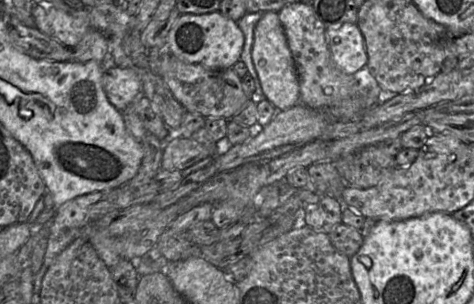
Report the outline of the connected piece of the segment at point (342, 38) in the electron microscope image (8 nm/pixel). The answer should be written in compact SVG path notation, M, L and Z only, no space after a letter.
M345 23L337 29L326 30L326 38L331 58L342 72L353 75L366 67L368 57L364 37L357 24Z

